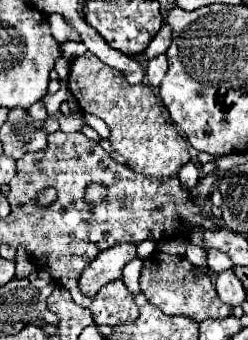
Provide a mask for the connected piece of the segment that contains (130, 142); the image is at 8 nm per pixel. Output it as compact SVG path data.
M87 51L71 61L69 91L77 99L83 113L97 115L109 125L111 147L129 161L129 167L135 173L153 177L175 175L179 173L181 163L191 159L185 139L179 135L169 117L165 117L157 91L149 83L129 85L119 71L111 69L99 57L91 55L91 51Z

